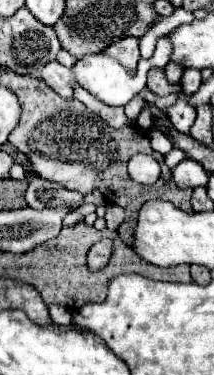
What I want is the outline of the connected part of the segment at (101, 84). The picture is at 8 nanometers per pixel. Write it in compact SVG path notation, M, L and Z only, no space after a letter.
M105 52L85 54L71 70L75 80L87 92L109 106L125 106L145 86L143 78L129 76L119 60L107 56Z

